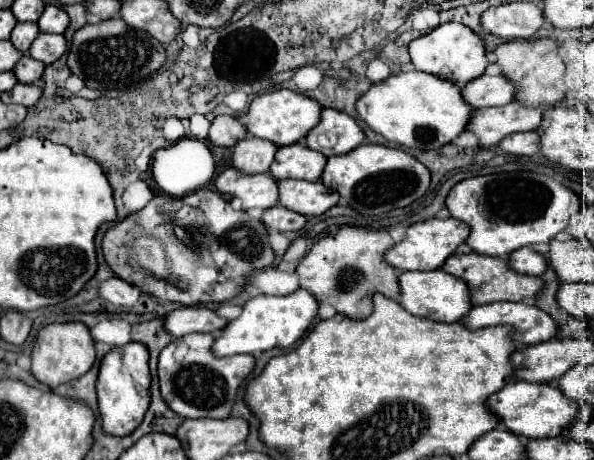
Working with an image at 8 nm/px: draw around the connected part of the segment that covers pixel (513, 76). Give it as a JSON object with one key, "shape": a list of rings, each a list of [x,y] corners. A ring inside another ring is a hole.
{"shape":[[[525,39],[507,41],[495,49],[497,63],[503,67],[503,75],[517,83],[517,99],[525,105],[555,105],[567,93],[565,85],[565,63],[559,57],[559,41],[555,39]]]}

